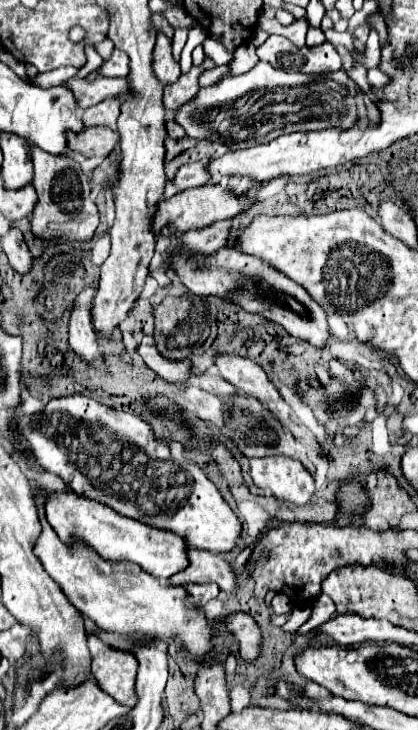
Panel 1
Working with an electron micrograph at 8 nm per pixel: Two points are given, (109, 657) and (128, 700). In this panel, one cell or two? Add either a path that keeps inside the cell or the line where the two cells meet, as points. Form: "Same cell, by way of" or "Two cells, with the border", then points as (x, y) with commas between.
Same cell, by way of (125, 677)

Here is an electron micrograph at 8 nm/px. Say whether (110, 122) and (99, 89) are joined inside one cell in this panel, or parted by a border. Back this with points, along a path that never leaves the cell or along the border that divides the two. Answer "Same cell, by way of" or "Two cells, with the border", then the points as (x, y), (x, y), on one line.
Two cells, with the border (81, 110), (91, 108), (92, 106), (96, 106), (96, 104), (100, 104), (100, 102), (104, 102), (104, 100), (120, 99), (121, 102)

